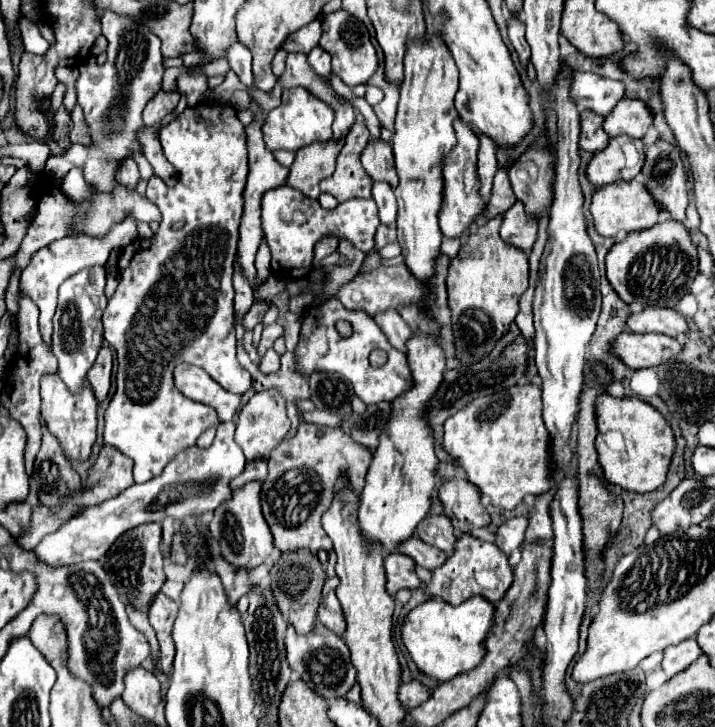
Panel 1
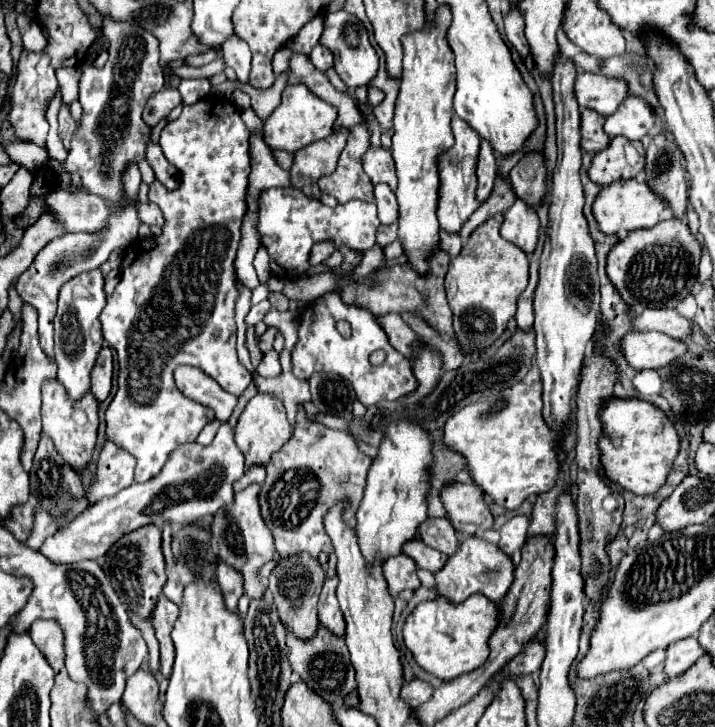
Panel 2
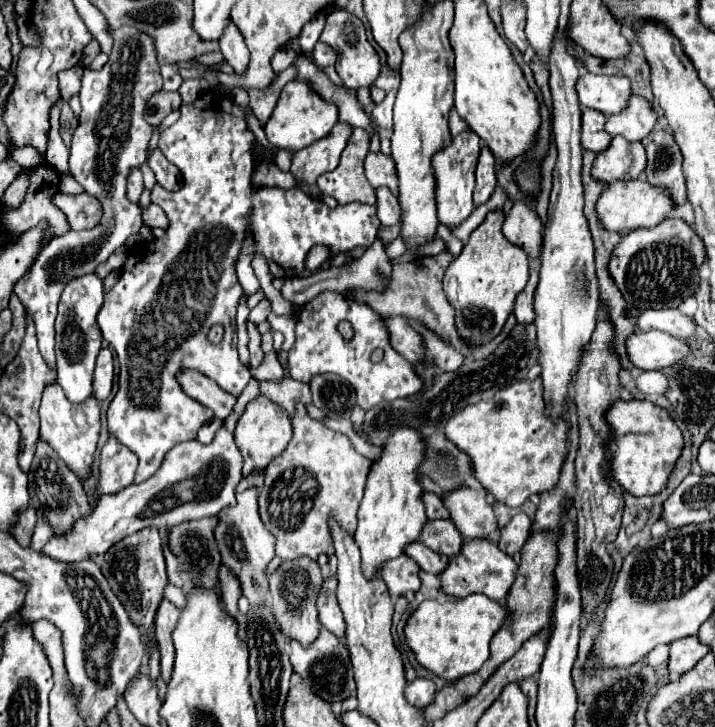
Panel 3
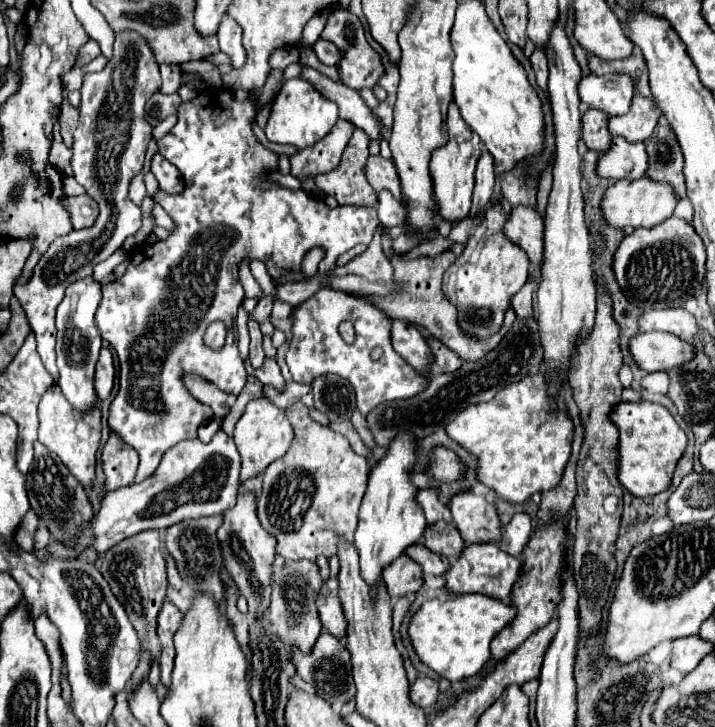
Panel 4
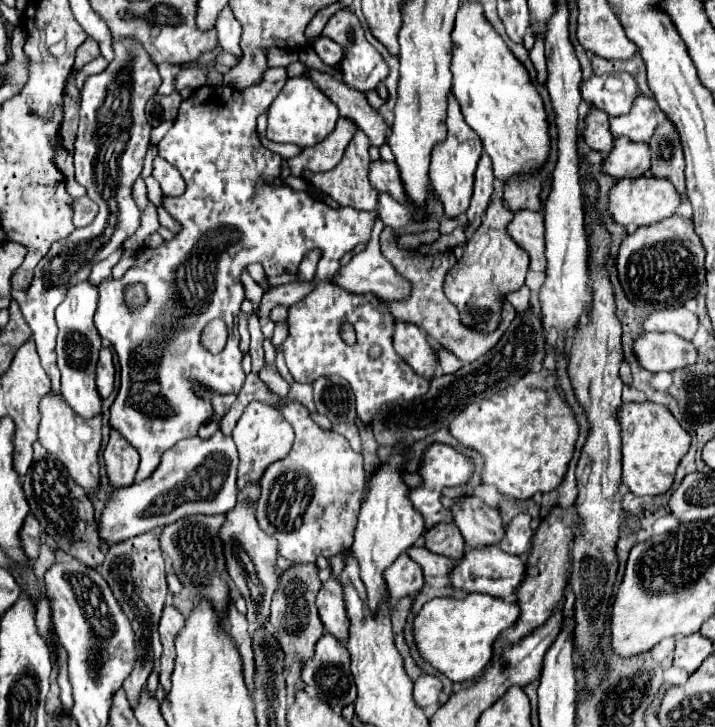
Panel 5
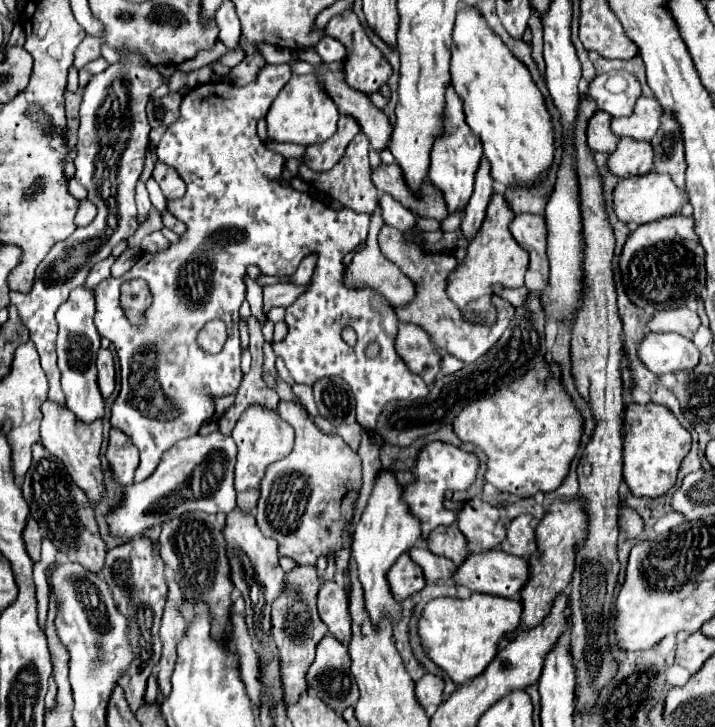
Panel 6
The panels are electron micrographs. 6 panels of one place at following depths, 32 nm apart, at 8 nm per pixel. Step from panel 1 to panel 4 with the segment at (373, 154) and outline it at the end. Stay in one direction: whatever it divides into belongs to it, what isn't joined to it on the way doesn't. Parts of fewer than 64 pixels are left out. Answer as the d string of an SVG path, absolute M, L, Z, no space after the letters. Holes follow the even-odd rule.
M370 156L366 164L366 176L370 186L380 192L380 190L390 190L396 200L402 202L402 188L400 188L400 178L396 172L396 164L392 160L384 160L382 156Z

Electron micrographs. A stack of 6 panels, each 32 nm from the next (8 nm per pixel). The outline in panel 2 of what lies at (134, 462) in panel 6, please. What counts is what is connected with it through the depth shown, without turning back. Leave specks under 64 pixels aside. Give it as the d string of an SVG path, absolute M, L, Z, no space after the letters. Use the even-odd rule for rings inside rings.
M106 442L98 458L96 482L90 486L88 502L94 504L104 496L118 494L134 482L136 458L114 442Z

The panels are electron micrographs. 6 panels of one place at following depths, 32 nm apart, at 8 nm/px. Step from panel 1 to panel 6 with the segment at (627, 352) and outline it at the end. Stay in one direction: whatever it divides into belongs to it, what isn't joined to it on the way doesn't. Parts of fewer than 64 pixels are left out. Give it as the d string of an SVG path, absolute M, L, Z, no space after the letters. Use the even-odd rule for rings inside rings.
M646 334L640 344L640 358L654 374L690 370L698 364L698 348L680 334Z

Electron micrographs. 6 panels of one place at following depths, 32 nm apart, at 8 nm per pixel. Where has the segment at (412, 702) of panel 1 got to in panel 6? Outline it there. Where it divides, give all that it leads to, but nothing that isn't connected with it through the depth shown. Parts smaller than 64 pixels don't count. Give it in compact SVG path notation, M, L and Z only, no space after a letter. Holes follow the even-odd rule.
M424 674L416 682L416 698L424 708L442 704L442 694L444 694L444 680L436 674Z

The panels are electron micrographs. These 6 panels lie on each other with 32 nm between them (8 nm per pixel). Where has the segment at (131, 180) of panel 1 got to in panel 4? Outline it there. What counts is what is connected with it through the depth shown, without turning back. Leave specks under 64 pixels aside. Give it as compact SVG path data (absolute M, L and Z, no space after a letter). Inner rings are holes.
M136 176L136 180L132 180L132 188L130 188L130 196L132 200L142 206L142 200L146 196L146 186L144 186L144 178L142 176Z

